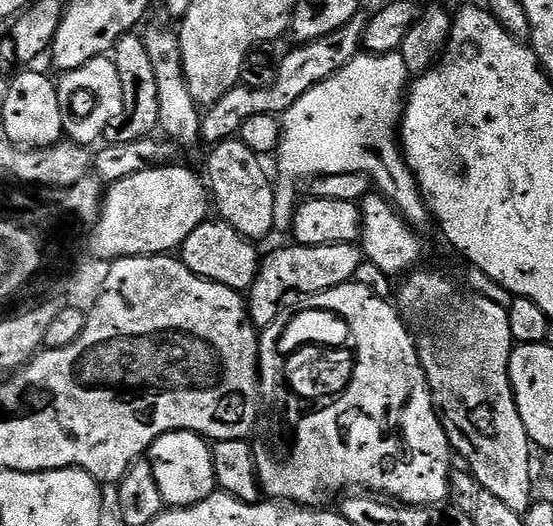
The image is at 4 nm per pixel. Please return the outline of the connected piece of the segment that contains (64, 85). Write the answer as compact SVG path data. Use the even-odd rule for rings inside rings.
M99 55L93 61L85 61L81 69L64 71L58 76L57 86L61 101L61 121L64 136L72 143L92 145L107 134L107 127L123 112L121 77L117 77L114 58Z

